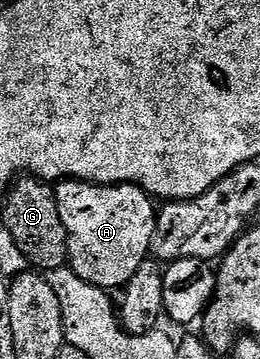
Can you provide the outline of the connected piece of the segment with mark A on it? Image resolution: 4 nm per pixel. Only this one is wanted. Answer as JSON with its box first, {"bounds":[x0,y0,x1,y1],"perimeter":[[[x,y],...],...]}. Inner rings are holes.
{"bounds":[54,180,156,290],"perimeter":[[[64,180],[54,188],[54,201],[60,210],[60,222],[64,222],[64,230],[66,231],[66,255],[68,257],[68,266],[84,282],[94,287],[100,287],[105,290],[122,290],[126,283],[140,269],[140,264],[147,260],[151,255],[150,243],[154,237],[154,221],[156,219],[155,201],[148,195],[143,188],[138,188],[134,184],[90,184],[86,180]]]}

